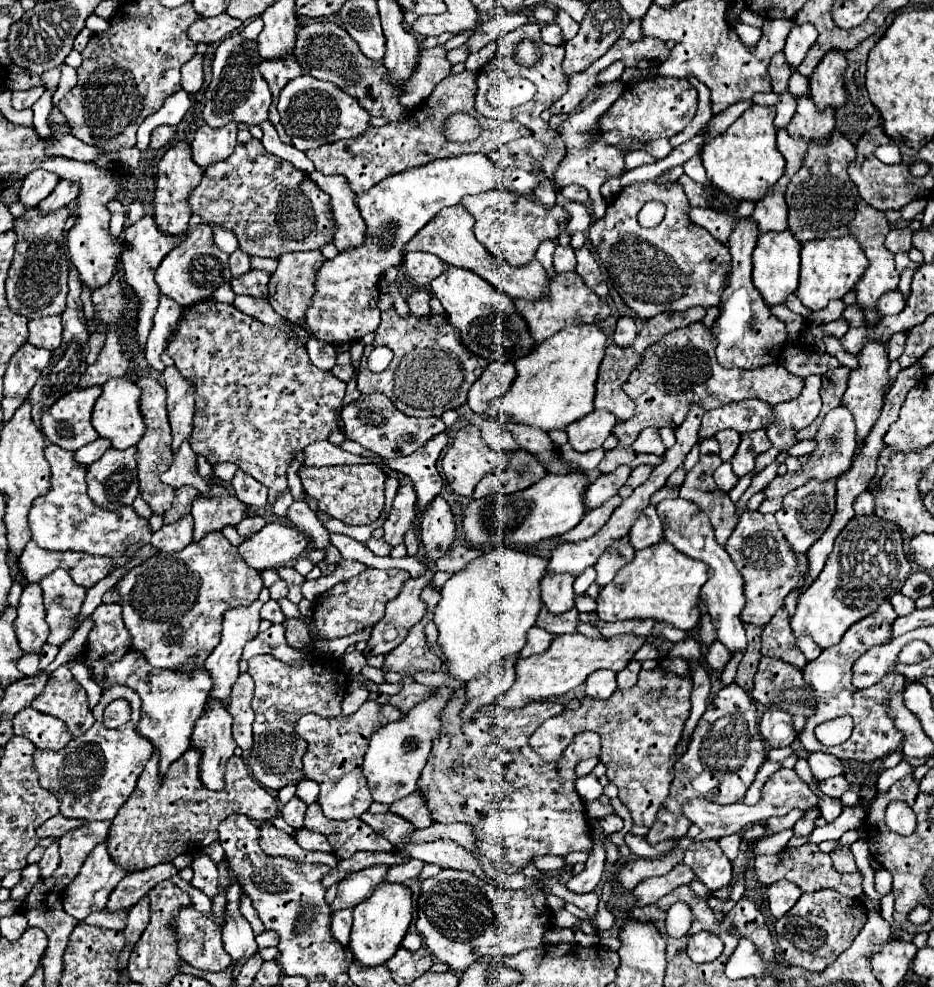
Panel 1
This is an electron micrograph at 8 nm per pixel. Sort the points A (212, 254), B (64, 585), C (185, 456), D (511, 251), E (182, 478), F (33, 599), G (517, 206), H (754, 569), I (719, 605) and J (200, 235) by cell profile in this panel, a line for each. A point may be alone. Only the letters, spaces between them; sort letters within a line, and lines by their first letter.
A J
B
C E
D G
F
H
I

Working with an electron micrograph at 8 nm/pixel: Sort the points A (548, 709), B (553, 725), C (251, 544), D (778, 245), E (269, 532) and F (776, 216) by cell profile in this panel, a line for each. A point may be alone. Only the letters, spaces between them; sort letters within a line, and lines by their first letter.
A
B
C E
D
F

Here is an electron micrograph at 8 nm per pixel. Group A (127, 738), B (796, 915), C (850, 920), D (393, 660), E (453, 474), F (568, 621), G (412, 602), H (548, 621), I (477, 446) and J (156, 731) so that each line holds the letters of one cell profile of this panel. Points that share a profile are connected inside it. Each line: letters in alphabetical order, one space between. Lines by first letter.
A
B C
D
E I
F H
G
J

